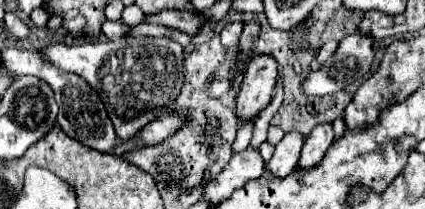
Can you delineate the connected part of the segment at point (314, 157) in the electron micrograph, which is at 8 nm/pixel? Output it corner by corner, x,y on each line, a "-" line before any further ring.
324,124
324,126
316,126
310,136
304,142
302,148
302,156
298,160
298,168
300,170
310,170
314,166
318,166
326,154
326,150
330,148
330,144
334,142
334,132
332,132
332,124

